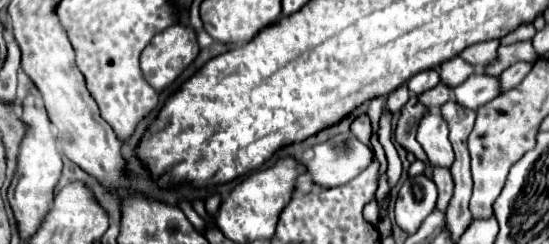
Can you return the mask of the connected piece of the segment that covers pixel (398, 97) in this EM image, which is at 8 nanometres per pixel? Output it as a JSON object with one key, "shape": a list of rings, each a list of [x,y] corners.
{"shape":[[[400,86],[398,90],[394,90],[394,94],[390,94],[390,98],[386,98],[386,104],[384,104],[384,110],[388,110],[390,114],[398,114],[400,108],[408,102],[408,88],[406,86]]]}

